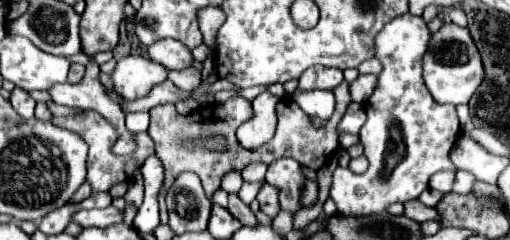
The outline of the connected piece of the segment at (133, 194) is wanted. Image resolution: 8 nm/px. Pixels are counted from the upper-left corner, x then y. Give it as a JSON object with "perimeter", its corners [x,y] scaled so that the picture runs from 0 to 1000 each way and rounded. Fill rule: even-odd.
{"perimeter":[[[275,717],[263,733],[263,750],[255,750],[255,775],[251,775],[251,800],[243,808],[243,833],[259,842],[267,867],[275,867],[275,850],[282,833],[282,767],[278,767]]]}

